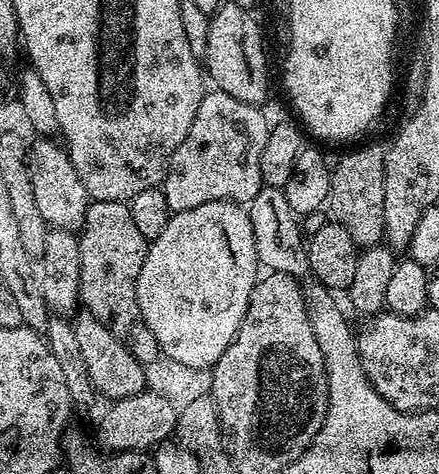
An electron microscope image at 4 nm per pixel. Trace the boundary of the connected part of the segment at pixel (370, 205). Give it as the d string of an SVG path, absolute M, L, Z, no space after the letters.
M375 145L355 149L347 153L331 169L331 193L329 209L334 220L353 235L356 245L366 247L378 245L384 240L383 212L385 211L385 171L383 170L384 150Z

